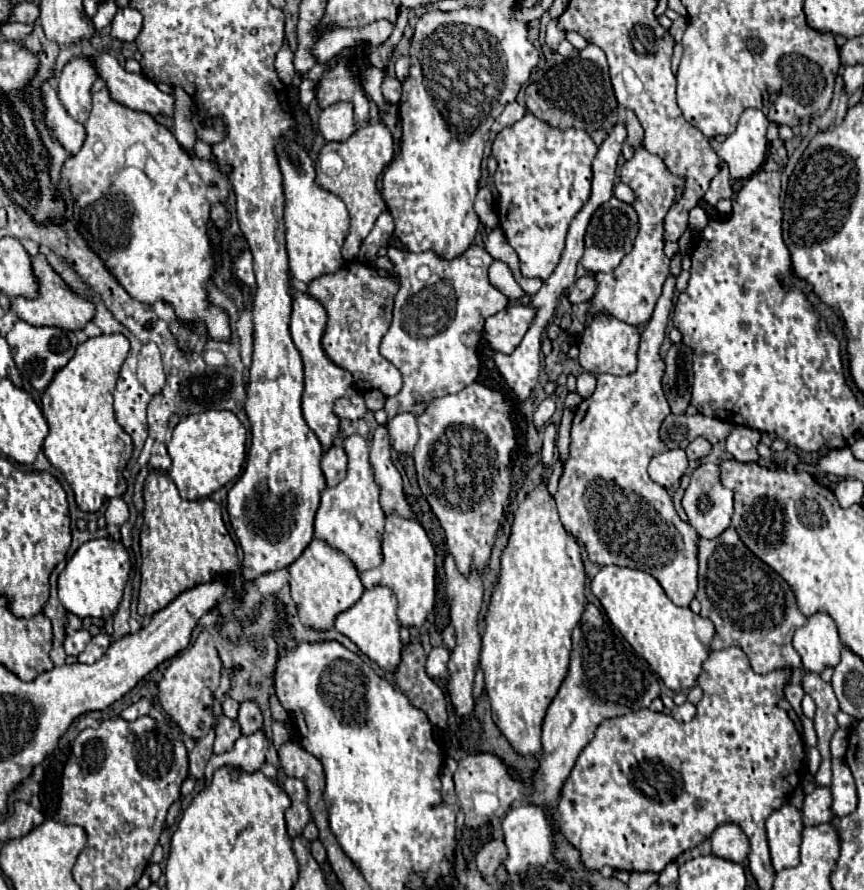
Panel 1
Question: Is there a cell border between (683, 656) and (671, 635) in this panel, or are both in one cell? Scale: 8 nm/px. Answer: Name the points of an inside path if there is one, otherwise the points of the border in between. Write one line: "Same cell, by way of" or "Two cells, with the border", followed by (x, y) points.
Same cell, by way of (672, 651)

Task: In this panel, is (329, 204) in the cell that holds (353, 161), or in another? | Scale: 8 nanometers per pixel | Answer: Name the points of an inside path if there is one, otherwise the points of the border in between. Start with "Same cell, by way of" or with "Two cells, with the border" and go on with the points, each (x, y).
Two cells, with the border (315, 162), (315, 183), (321, 189), (326, 189), (333, 193), (333, 195), (340, 197), (348, 209), (350, 231), (341, 249), (345, 264)

